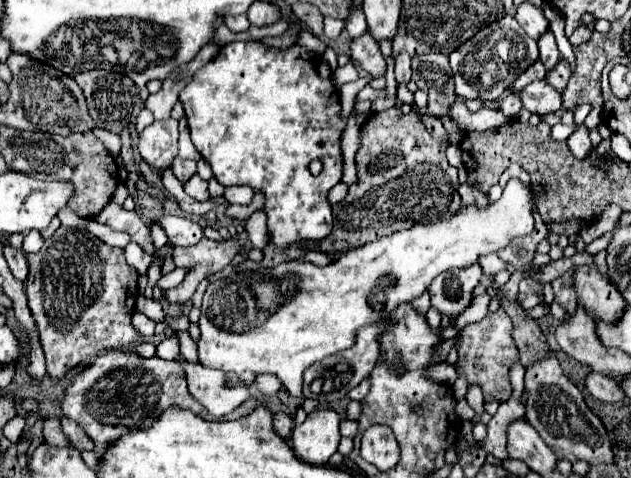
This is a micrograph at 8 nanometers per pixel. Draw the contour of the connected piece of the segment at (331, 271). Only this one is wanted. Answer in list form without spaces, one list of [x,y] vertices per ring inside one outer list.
[[[510,180],[502,198],[486,208],[468,206],[450,220],[428,226],[418,224],[410,230],[394,232],[392,236],[342,254],[330,266],[320,268],[302,260],[280,264],[272,272],[264,272],[264,276],[282,278],[282,274],[294,274],[294,280],[298,280],[294,298],[286,298],[264,324],[252,326],[250,330],[222,330],[222,326],[214,322],[214,302],[220,302],[220,282],[210,282],[208,290],[212,290],[212,300],[206,302],[204,294],[198,320],[198,360],[206,368],[216,368],[226,374],[234,372],[244,386],[252,386],[258,374],[274,374],[288,388],[292,398],[300,400],[304,370],[328,354],[350,348],[354,344],[354,332],[382,316],[368,306],[368,296],[380,278],[392,274],[394,280],[394,286],[386,288],[386,312],[402,302],[416,300],[438,274],[450,268],[470,266],[478,262],[478,256],[498,252],[512,238],[530,234],[534,230],[530,210],[534,200],[530,186],[526,188],[520,180]]]

